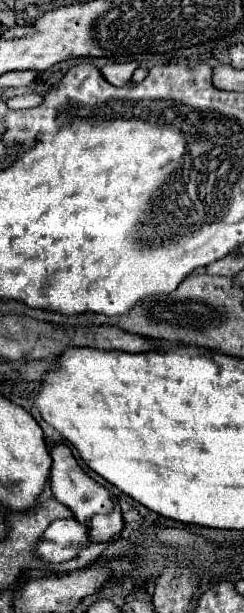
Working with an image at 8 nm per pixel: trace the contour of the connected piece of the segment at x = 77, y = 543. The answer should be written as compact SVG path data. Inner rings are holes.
M54 520L40 538L36 552L46 562L66 562L90 542L90 534L78 520Z

